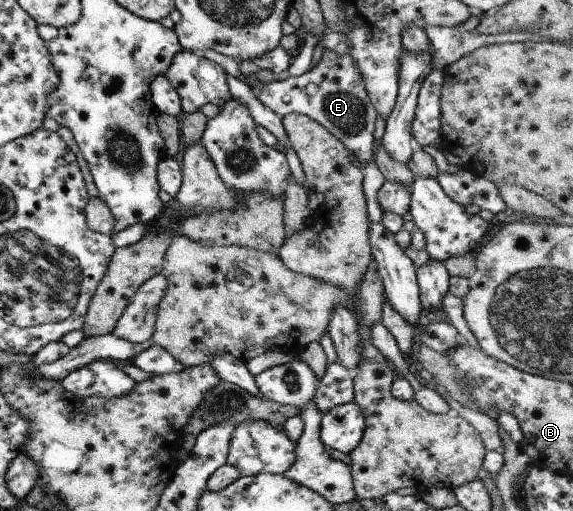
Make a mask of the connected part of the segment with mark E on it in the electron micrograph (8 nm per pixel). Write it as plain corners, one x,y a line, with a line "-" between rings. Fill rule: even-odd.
277,46
258,58
237,61
239,73
250,84
251,91
258,99
263,100
264,106
282,116
291,112
303,114
322,125
333,137
336,137
357,159
365,165
371,157
373,122
376,111
371,105
364,83
349,54
338,55
334,49
325,47
316,65
310,67
300,76
289,76
284,80
269,83
259,82
255,73
260,69
276,70
288,66
290,56
282,47
-
313,83
315,93
309,95
305,85

